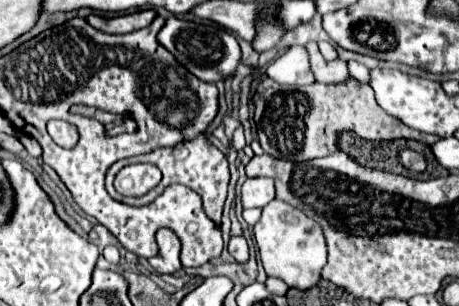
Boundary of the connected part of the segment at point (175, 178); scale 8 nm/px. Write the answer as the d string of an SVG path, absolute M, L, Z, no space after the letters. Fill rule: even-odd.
M200 134L198 138L190 140L190 142L184 142L184 144L176 144L172 148L156 148L148 154L140 154L140 156L132 156L132 158L126 158L126 160L118 160L114 162L110 168L108 168L108 174L106 174L106 190L108 194L112 196L114 200L128 204L130 206L141 207L148 202L152 202L156 196L162 194L162 190L170 184L184 184L188 188L192 188L196 194L200 194L202 202L204 202L204 210L206 210L206 216L210 220L220 220L222 216L222 208L224 208L224 200L226 200L226 190L228 190L228 182L230 182L230 170L228 170L228 162L226 162L226 156L208 142L208 138L204 134ZM132 162L150 162L150 164L156 164L160 170L162 170L162 180L160 184L148 192L146 196L140 196L140 198L124 197L118 192L114 192L114 176L116 172L126 166L126 164L132 164Z

